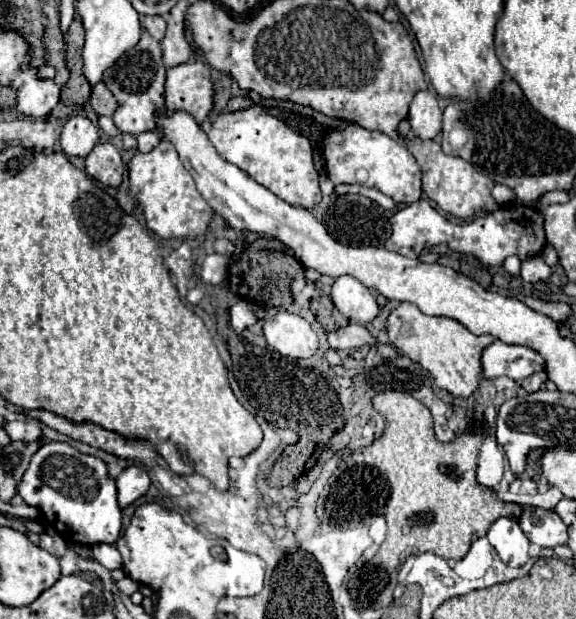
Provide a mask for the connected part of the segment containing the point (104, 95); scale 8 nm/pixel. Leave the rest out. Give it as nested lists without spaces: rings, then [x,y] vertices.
[[[103,82],[95,84],[91,90],[91,108],[99,114],[99,116],[113,116],[117,110],[117,100],[113,98],[113,94],[109,94],[107,86]]]

